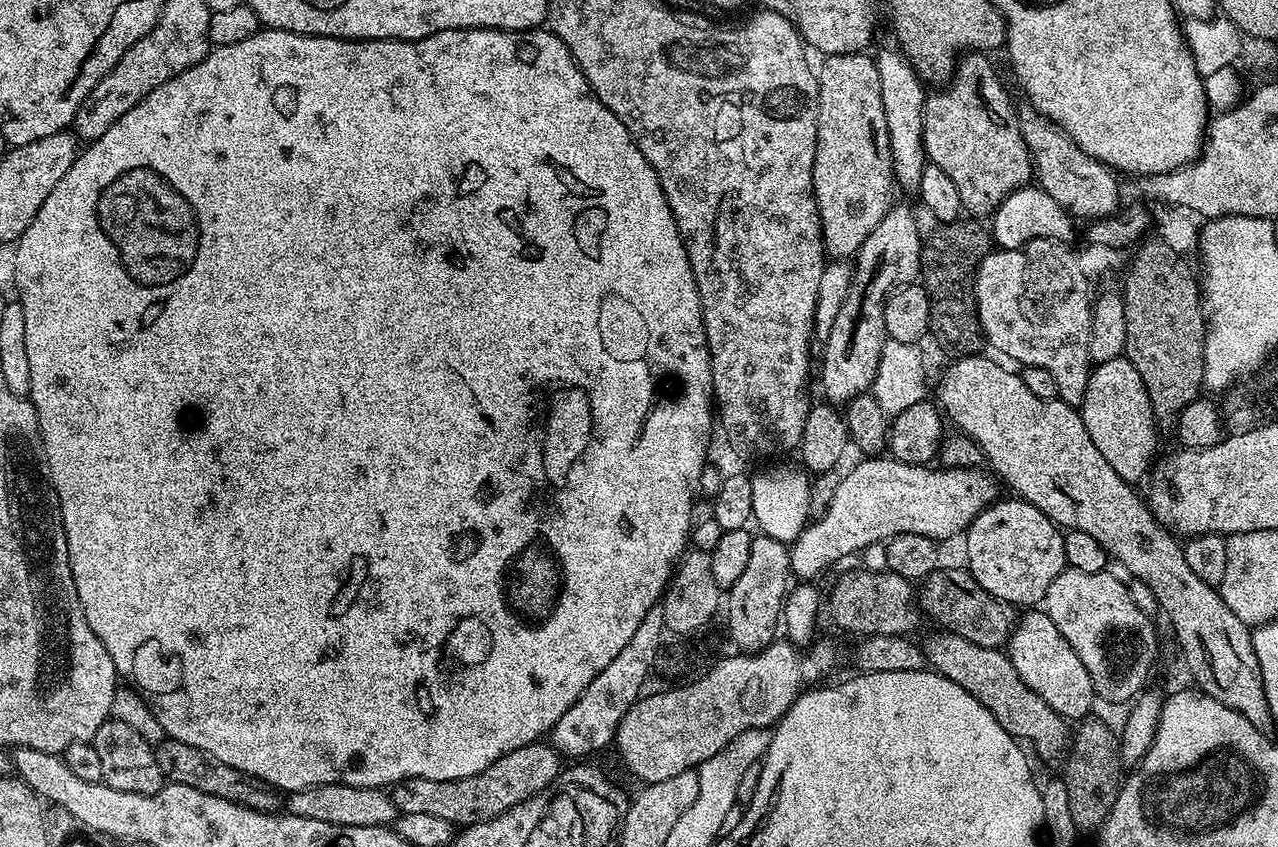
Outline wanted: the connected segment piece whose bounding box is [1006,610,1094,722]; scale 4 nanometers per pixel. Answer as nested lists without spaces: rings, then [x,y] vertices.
[[[1028,610],[1017,619],[1006,645],[1008,657],[1012,660],[1014,670],[1018,670],[1018,678],[1050,706],[1058,715],[1069,722],[1080,722],[1089,715],[1094,701],[1090,674],[1086,674],[1086,666],[1082,666],[1082,658],[1074,654],[1074,646],[1062,638],[1058,626],[1043,610]]]

